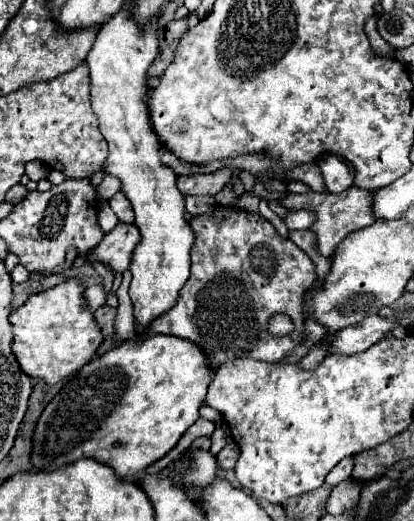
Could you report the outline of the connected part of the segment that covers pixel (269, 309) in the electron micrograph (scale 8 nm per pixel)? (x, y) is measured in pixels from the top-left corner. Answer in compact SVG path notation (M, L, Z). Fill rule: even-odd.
M218 205L214 215L192 217L190 225L196 235L196 241L190 249L192 275L186 281L186 285L182 287L174 307L170 311L166 311L164 315L160 315L158 319L154 319L154 323L150 323L150 327L146 327L146 329L138 327L140 335L146 339L146 337L160 333L160 335L174 335L174 337L186 339L186 341L198 345L206 353L210 367L214 367L214 371L222 365L224 355L252 357L256 361L264 361L264 363L278 363L286 353L290 353L302 341L304 321L302 321L300 307L302 307L304 293L316 281L314 263L292 241L280 239L280 235L276 233L276 229L272 227L270 221L266 221L260 215L242 211L242 209ZM276 313L290 317L290 321L294 323L292 333L288 333L284 337L276 337L276 335L268 333L268 321Z

